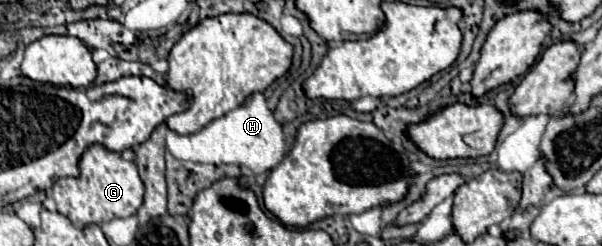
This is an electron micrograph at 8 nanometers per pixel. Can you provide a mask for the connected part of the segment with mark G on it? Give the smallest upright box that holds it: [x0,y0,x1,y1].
[52,144,144,228]

